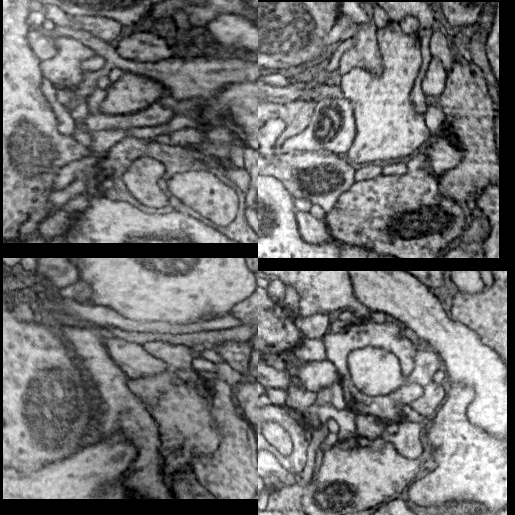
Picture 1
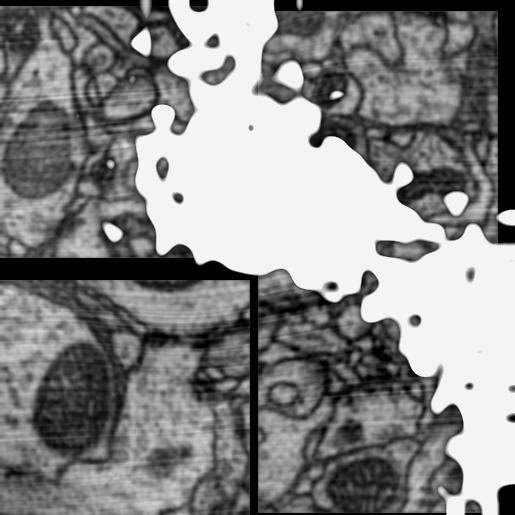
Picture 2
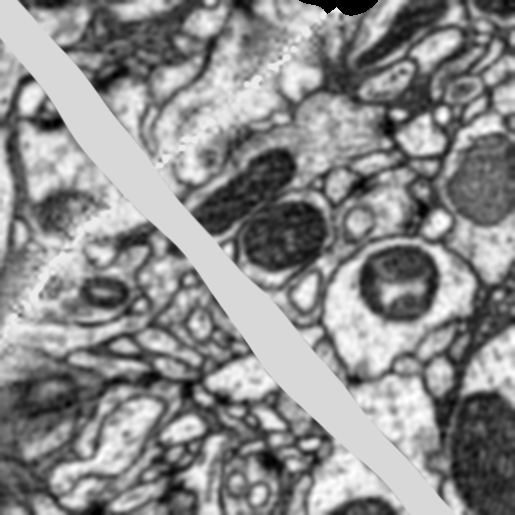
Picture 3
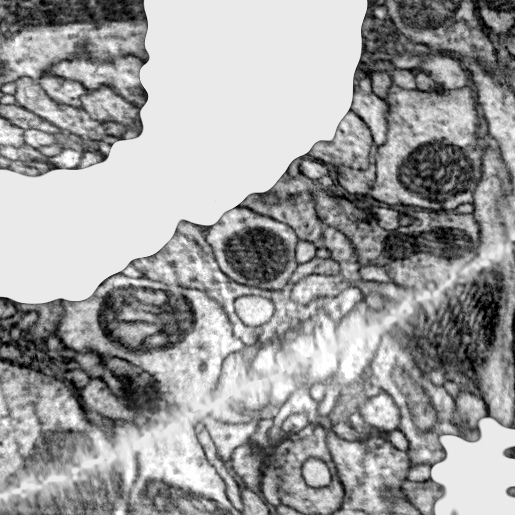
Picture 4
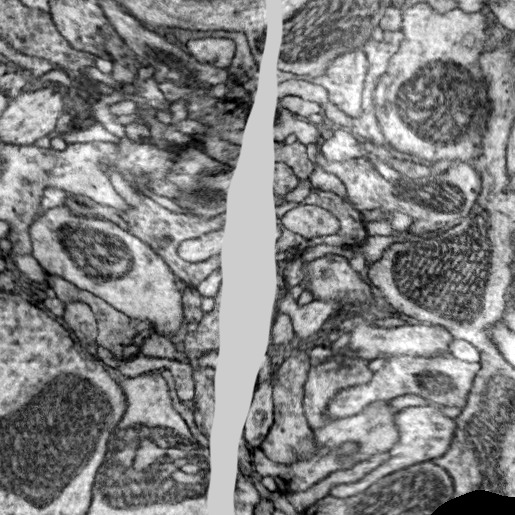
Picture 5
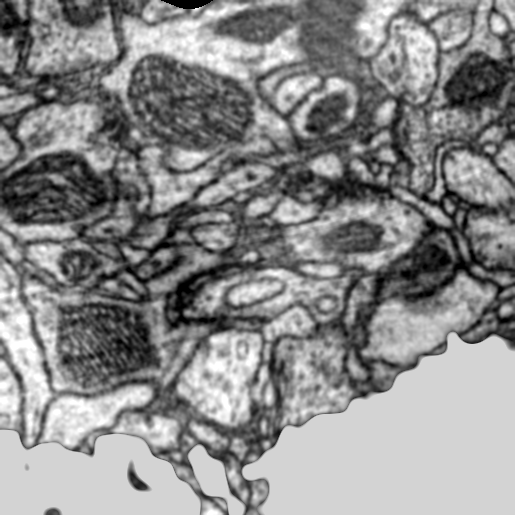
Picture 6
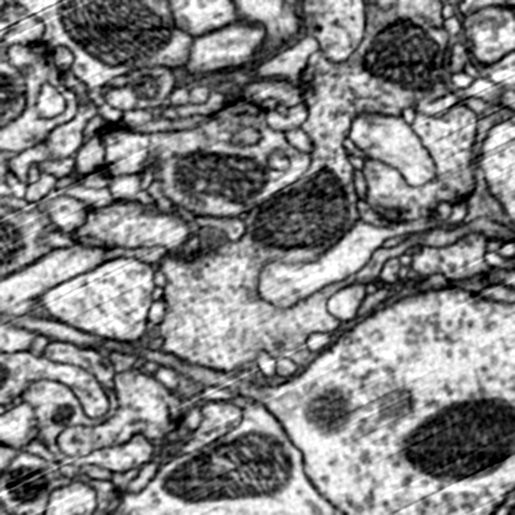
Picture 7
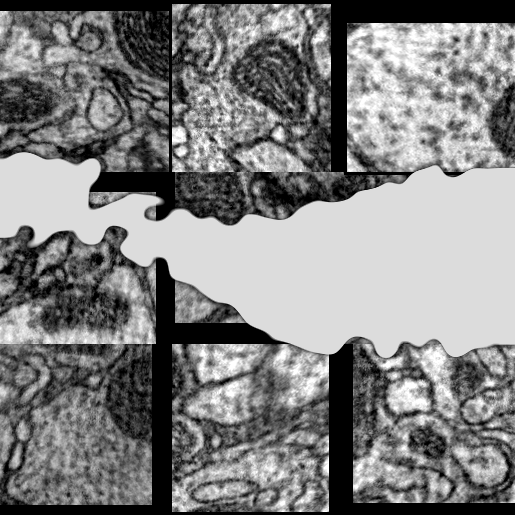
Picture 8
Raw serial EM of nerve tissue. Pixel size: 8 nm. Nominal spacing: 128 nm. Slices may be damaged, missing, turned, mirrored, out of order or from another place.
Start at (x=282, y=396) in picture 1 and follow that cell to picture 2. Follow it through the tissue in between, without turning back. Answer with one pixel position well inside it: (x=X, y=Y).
(x=273, y=353)

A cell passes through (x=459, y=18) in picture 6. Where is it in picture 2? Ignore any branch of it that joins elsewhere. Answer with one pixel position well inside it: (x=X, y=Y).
(x=123, y=23)

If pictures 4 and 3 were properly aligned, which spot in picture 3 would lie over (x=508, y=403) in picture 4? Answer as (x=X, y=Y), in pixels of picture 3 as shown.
(x=9, y=478)

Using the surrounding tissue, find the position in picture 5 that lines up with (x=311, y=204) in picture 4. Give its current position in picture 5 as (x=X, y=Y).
(x=306, y=143)

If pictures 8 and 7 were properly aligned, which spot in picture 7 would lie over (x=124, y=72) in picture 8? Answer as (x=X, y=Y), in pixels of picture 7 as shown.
(x=66, y=53)

